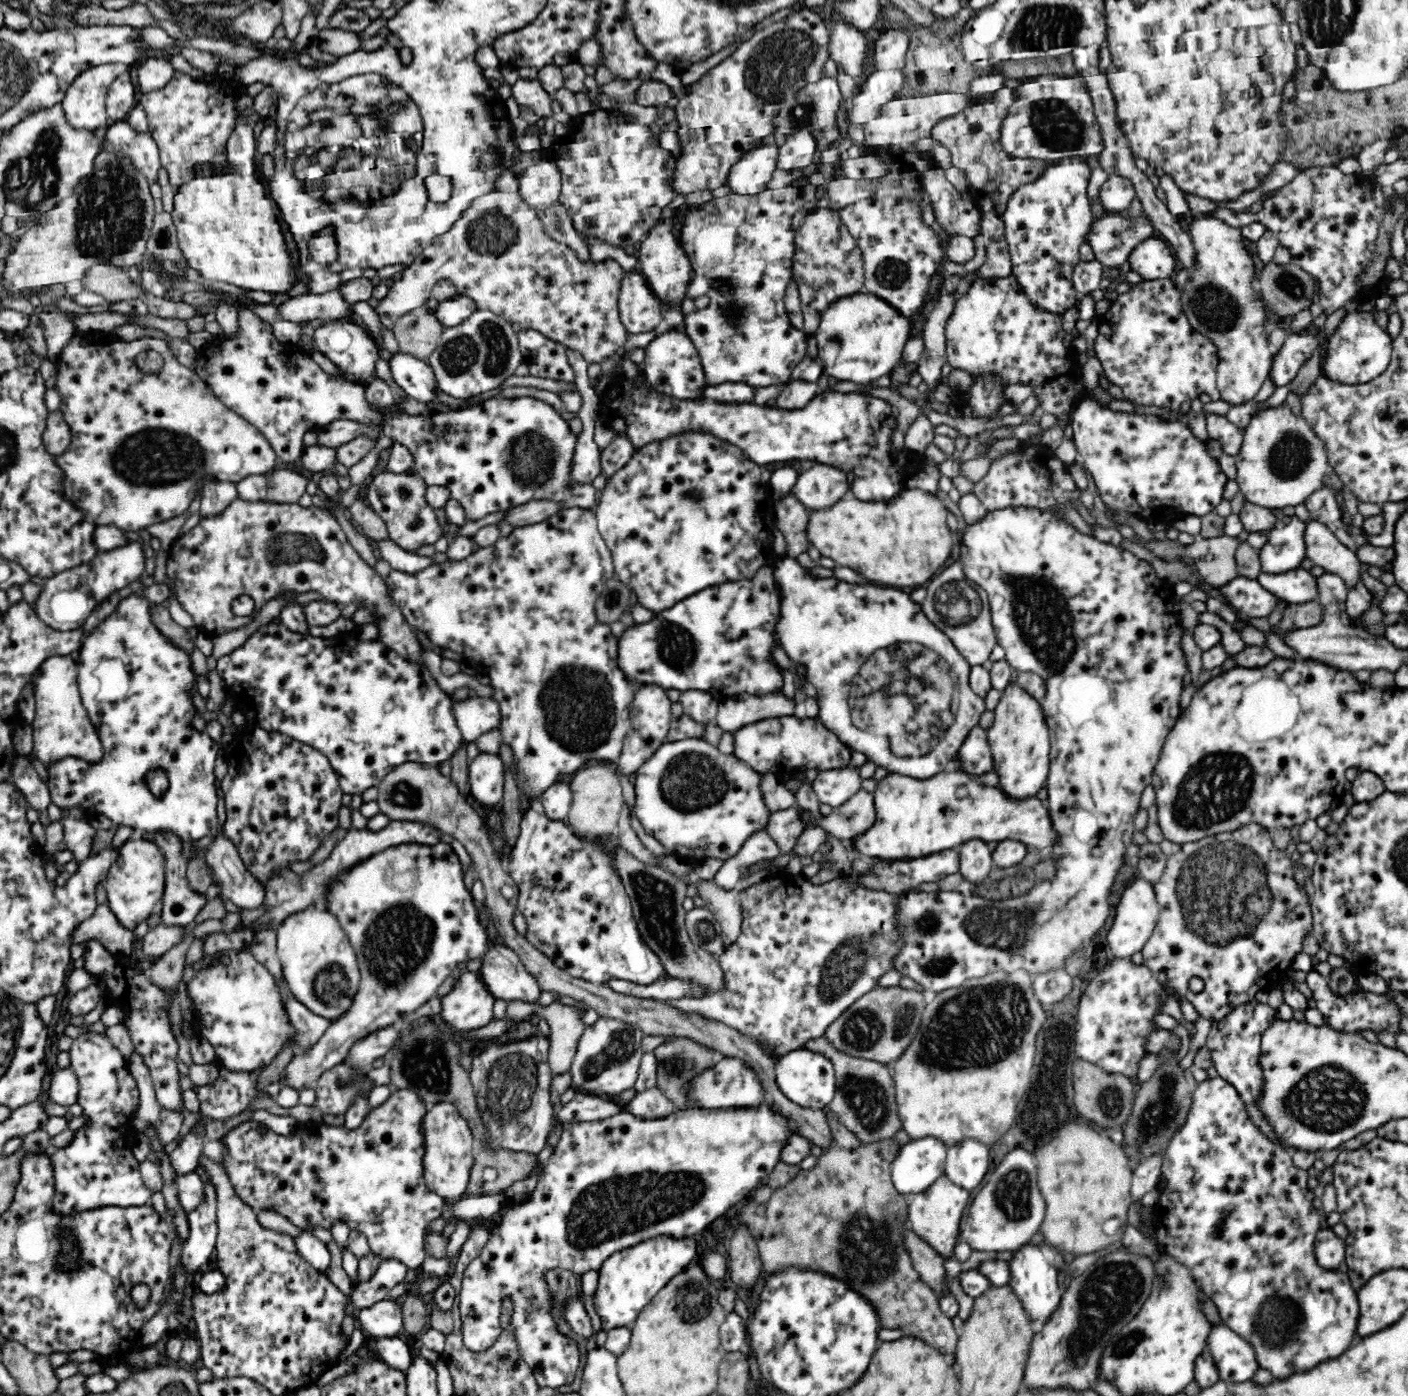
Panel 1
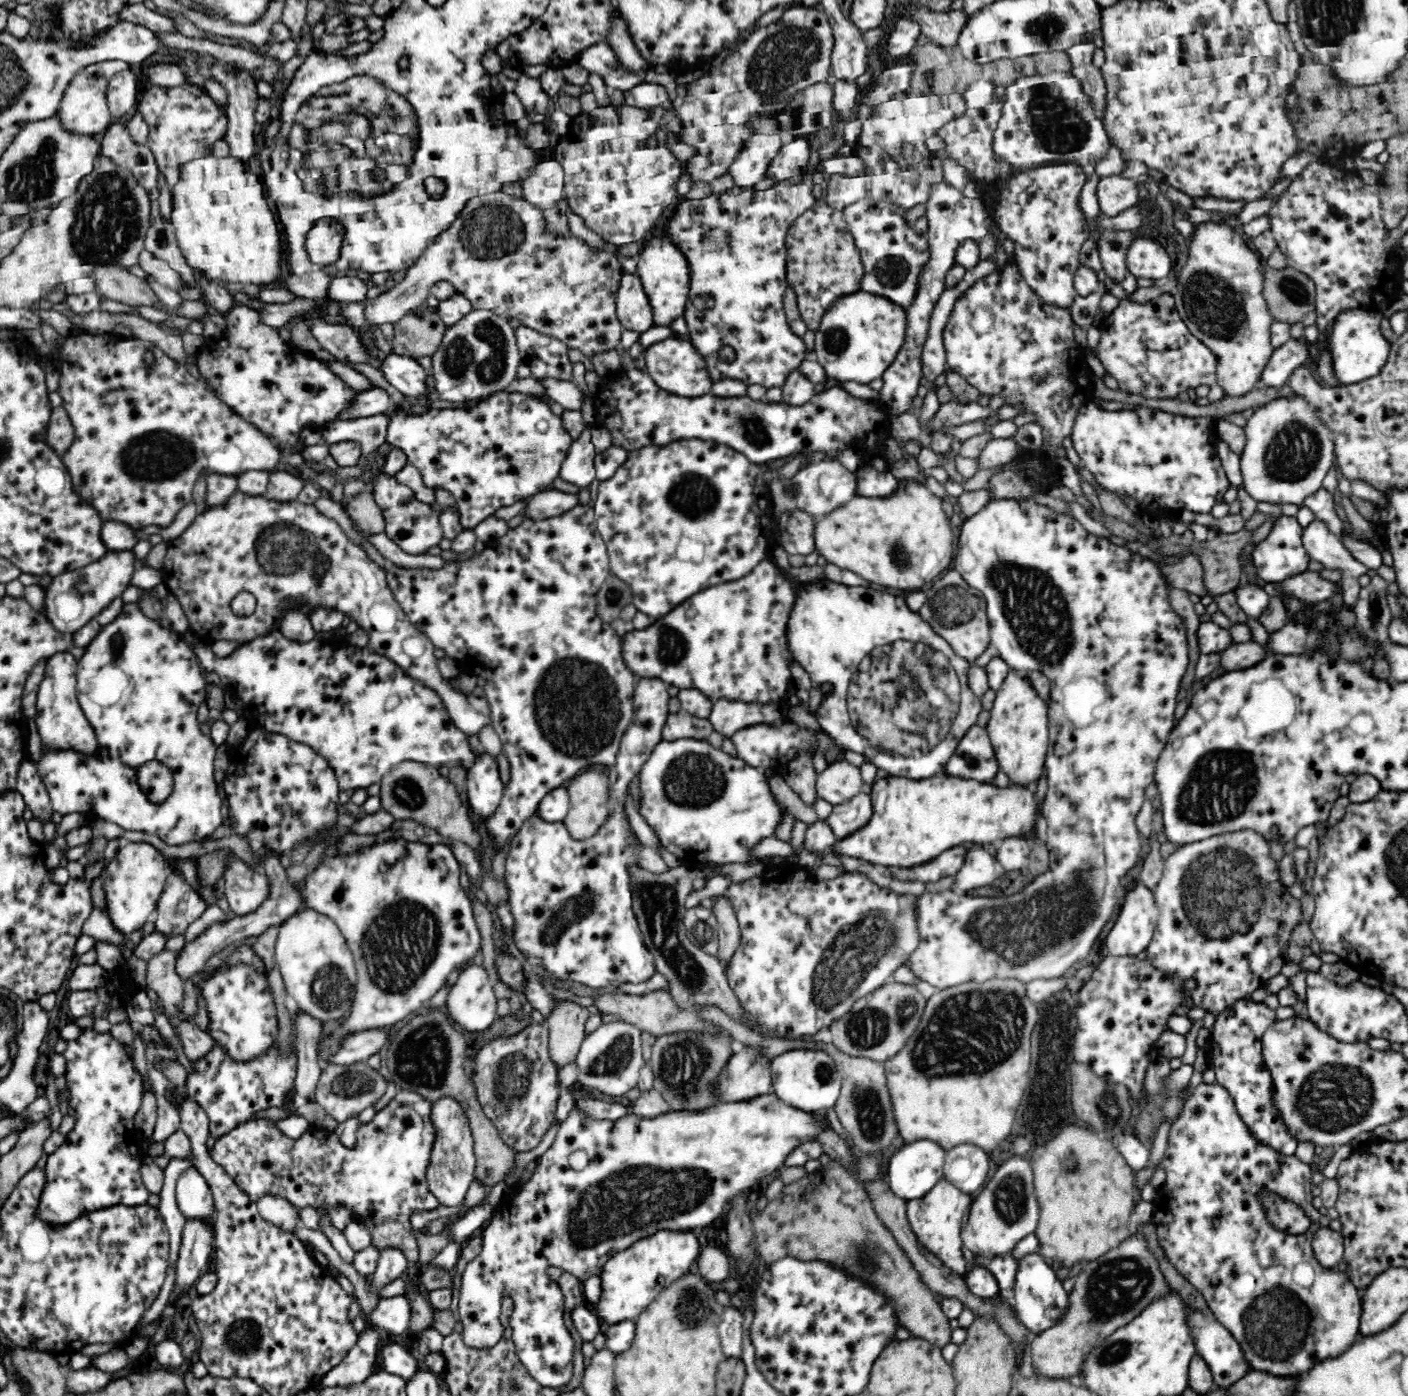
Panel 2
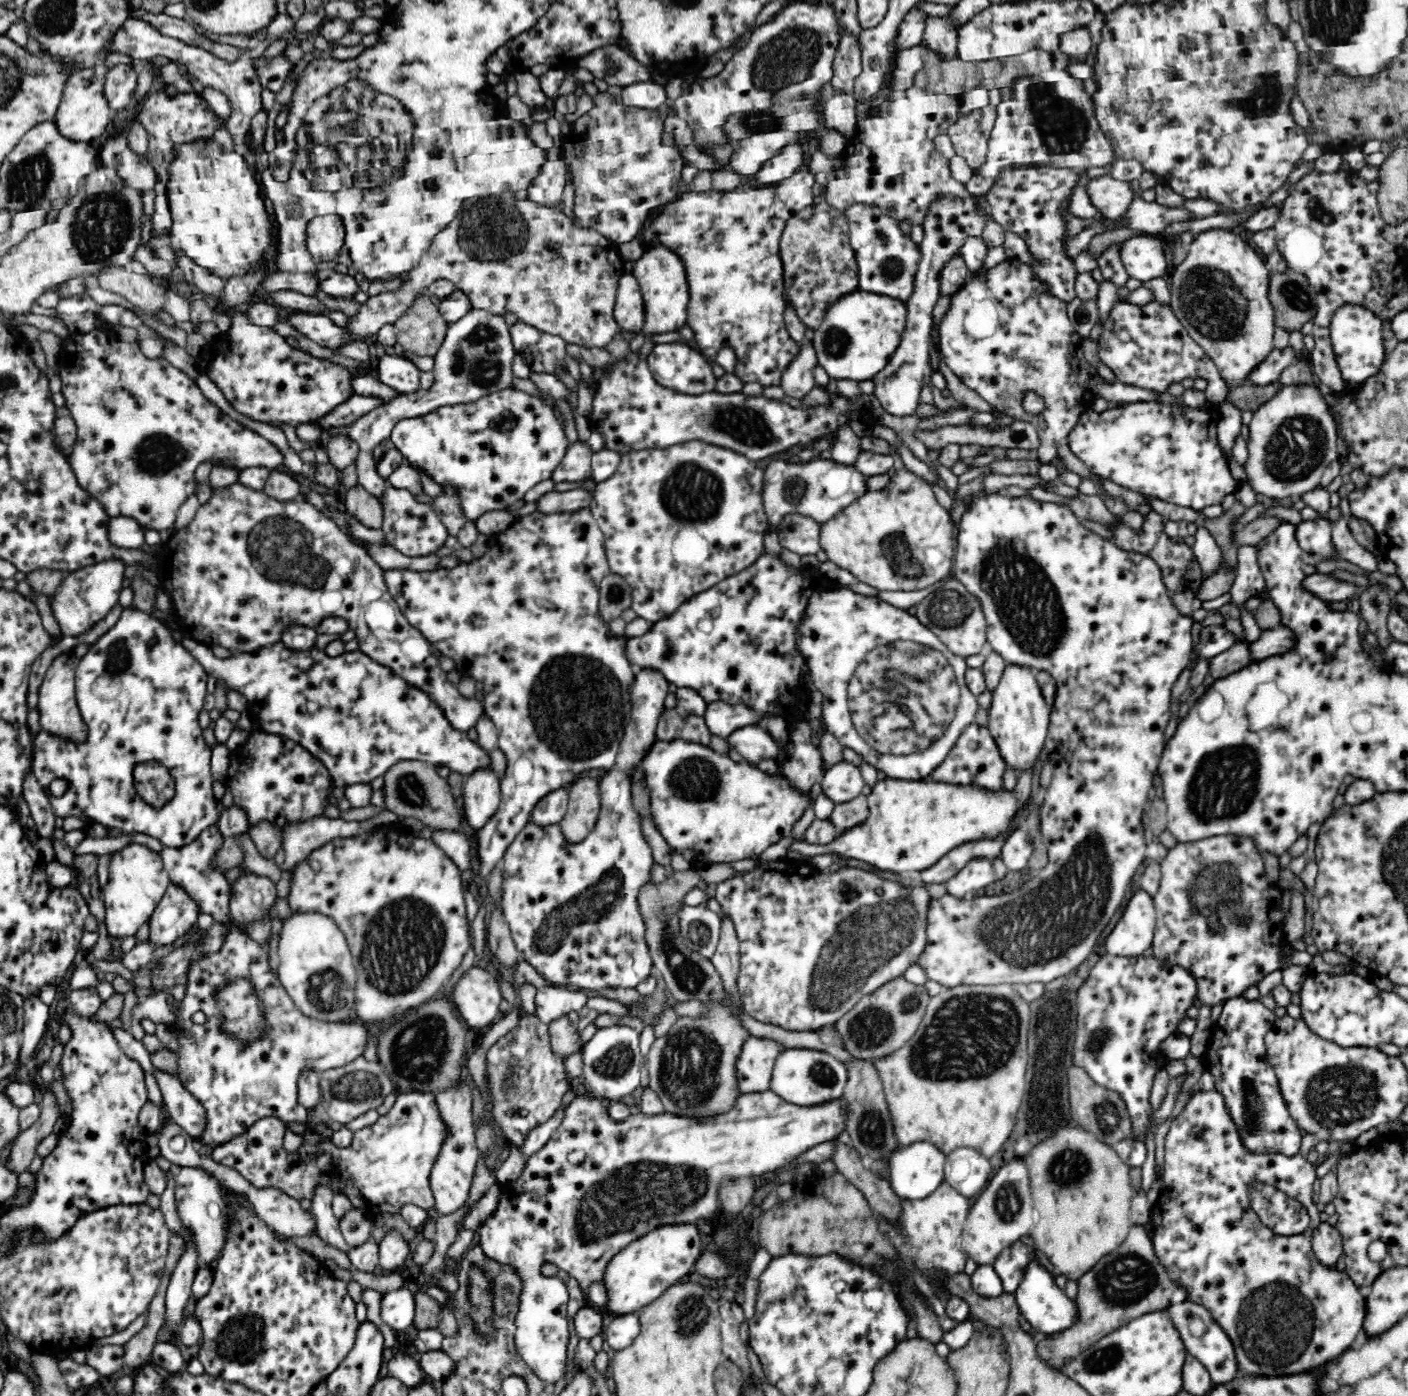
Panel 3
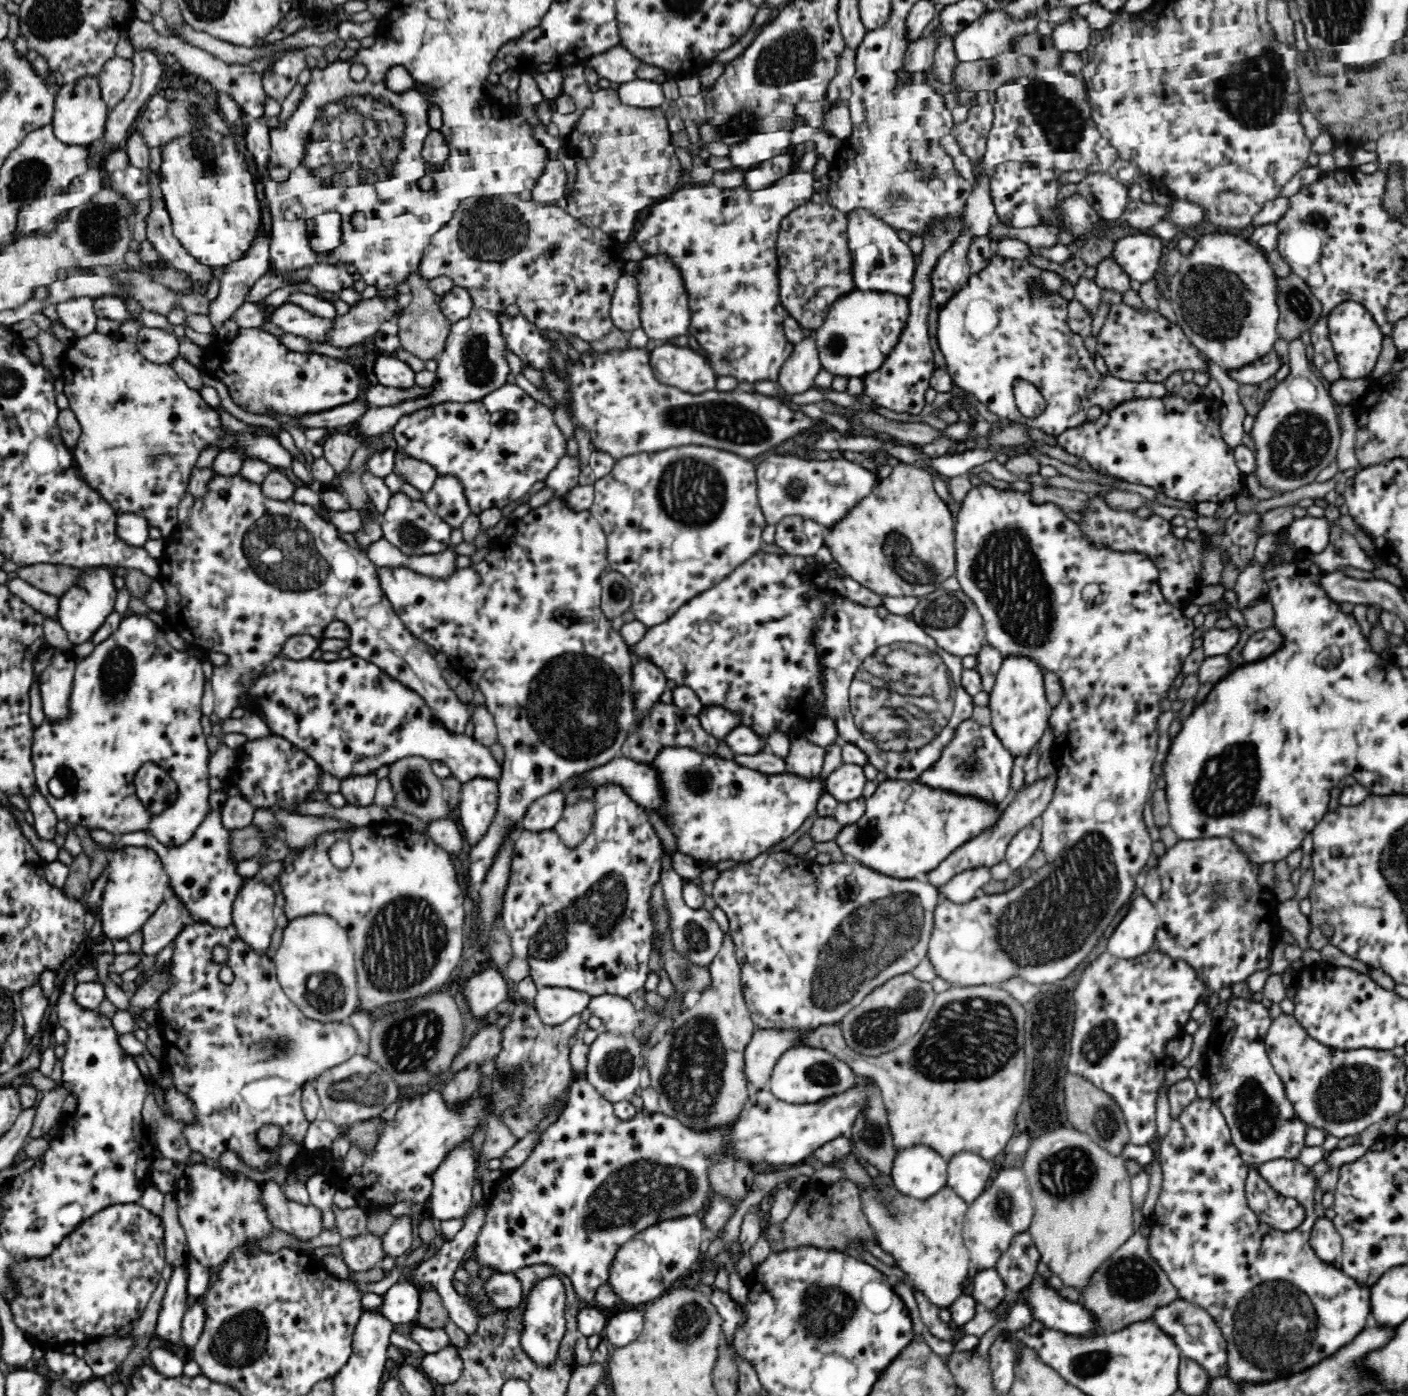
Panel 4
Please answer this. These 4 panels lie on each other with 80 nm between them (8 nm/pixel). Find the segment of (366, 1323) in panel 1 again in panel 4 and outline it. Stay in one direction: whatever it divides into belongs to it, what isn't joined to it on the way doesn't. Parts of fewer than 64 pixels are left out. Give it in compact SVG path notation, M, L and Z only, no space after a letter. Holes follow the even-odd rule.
M408 1281L395 1283L383 1294L380 1313L393 1325L416 1322L420 1292L420 1289Z

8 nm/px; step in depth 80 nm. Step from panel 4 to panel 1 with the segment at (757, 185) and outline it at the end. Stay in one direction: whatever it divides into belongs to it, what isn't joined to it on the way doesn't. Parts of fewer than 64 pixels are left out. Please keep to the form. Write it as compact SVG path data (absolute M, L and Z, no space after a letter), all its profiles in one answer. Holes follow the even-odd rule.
M801 130L788 135L780 142L779 155L776 158L776 168L784 171L804 169L813 165L812 158L816 152L816 142L811 131Z

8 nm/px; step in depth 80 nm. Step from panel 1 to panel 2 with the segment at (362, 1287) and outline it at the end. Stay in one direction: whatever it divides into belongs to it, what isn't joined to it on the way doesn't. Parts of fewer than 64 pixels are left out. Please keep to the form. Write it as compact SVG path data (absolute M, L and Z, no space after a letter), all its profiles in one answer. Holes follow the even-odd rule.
M392 1245L384 1248L379 1252L378 1266L373 1274L372 1285L367 1289L374 1294L381 1295L383 1284L402 1276L402 1272L406 1270L406 1262L408 1259L398 1248L392 1247Z

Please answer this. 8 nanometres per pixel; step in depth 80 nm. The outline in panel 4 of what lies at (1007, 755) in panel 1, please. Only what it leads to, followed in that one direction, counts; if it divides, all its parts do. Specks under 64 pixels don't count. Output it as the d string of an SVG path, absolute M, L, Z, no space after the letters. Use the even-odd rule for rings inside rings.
M1004 656L998 668L996 680L990 695L990 712L994 733L1014 756L1026 756L1040 742L1049 725L1050 706L1044 686L1046 670L1031 656Z

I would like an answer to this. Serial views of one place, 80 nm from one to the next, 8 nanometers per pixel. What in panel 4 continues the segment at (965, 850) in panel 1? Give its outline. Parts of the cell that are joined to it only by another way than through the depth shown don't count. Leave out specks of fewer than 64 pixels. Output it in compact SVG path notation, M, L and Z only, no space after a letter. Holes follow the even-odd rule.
M978 867L953 876L940 890L950 902L957 905L966 904L974 900L981 893L982 886L991 879L990 869Z

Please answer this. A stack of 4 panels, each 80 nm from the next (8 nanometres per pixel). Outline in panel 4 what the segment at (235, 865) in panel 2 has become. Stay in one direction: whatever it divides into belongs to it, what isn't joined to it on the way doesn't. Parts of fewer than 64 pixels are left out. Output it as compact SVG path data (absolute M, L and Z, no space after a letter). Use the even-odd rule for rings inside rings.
M256 876L245 880L245 885L233 904L232 924L236 927L240 939L258 953L266 953L268 946L270 946L272 933L276 930L276 920L272 915L274 898L272 887L265 886L262 879Z

